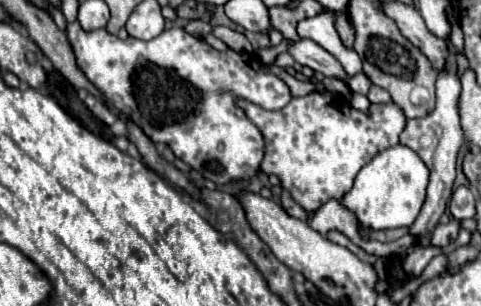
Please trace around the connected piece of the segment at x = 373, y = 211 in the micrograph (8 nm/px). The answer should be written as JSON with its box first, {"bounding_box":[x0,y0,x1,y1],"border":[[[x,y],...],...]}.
{"bounding_box":[340,144,428,232],"border":[[[396,144],[376,154],[360,170],[360,174],[354,178],[354,186],[342,196],[340,204],[356,214],[360,228],[370,228],[372,232],[412,226],[426,198],[428,174],[426,164],[418,158],[418,154],[414,154],[414,150]]]}

